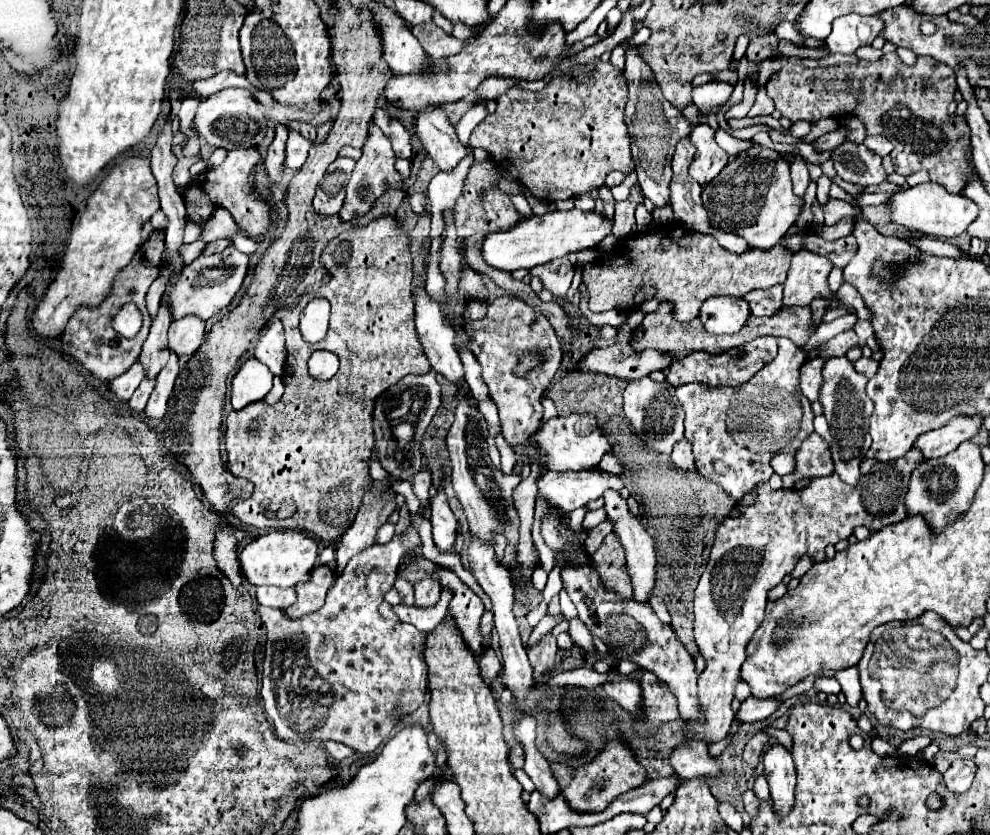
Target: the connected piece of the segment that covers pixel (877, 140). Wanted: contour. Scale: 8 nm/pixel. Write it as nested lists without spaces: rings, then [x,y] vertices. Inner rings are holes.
[[[866,136],[866,140],[864,140],[864,146],[868,148],[868,150],[872,150],[872,152],[876,152],[878,156],[888,156],[890,152],[892,152],[892,142],[890,140],[886,140],[884,136]]]

